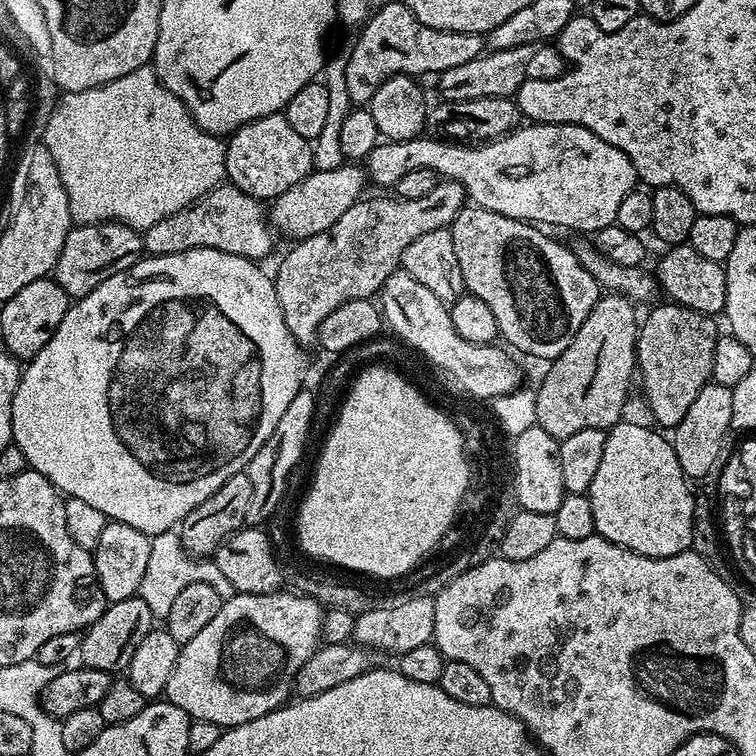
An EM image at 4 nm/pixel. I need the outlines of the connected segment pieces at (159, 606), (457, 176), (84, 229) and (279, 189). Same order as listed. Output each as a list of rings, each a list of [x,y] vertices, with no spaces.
[[[177,531],[163,532],[152,537],[149,565],[146,566],[145,577],[142,578],[142,585],[139,586],[138,594],[146,602],[146,606],[149,606],[153,617],[160,620],[167,619],[171,602],[178,598],[183,587],[190,586],[191,583],[195,582],[204,582],[213,587],[224,601],[236,594],[231,583],[227,581],[226,574],[222,573],[215,561],[189,555],[182,546]]]
[[[528,122],[513,128],[506,136],[480,142],[475,146],[468,142],[449,142],[444,138],[424,139],[389,140],[377,144],[366,161],[367,179],[371,183],[373,180],[376,184],[394,186],[398,178],[410,174],[410,170],[434,170],[437,177],[462,185],[467,199],[477,208],[497,212],[506,218],[526,220],[537,226],[561,224],[572,232],[588,234],[594,234],[598,229],[614,224],[622,198],[626,198],[626,194],[630,194],[638,184],[630,158],[626,158],[626,154],[622,154],[618,146],[610,146],[605,140],[598,138],[598,134],[586,130],[581,124]]]
[[[107,220],[101,224],[76,224],[62,242],[62,254],[54,269],[54,278],[69,298],[91,296],[106,278],[130,270],[145,255],[144,238],[137,229]]]
[[[278,112],[243,124],[227,137],[224,149],[227,183],[261,202],[271,202],[278,194],[286,194],[290,186],[302,182],[302,178],[313,171],[311,143],[296,133],[284,115]]]

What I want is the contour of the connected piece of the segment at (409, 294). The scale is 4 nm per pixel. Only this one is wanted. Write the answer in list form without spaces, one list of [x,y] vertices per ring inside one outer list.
[[[397,270],[390,274],[390,278],[386,278],[378,293],[378,307],[387,331],[389,328],[393,332],[389,333],[401,345],[409,344],[414,351],[421,352],[429,365],[444,365],[444,368],[456,373],[460,381],[463,381],[472,392],[487,395],[492,400],[521,387],[520,368],[512,361],[513,353],[503,352],[496,342],[466,342],[466,338],[461,338],[458,330],[454,330],[449,305],[441,302],[432,291],[426,290],[426,286],[418,282],[418,278],[410,278],[408,272]]]

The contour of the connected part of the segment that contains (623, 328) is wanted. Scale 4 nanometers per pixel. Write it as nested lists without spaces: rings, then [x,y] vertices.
[[[604,294],[601,295],[599,302],[594,306],[594,310],[590,310],[590,314],[586,318],[586,322],[582,322],[582,326],[578,326],[578,334],[574,334],[574,338],[570,342],[570,346],[566,346],[566,350],[562,350],[562,354],[560,356],[557,356],[555,360],[551,361],[547,365],[548,373],[544,376],[544,381],[541,382],[540,388],[537,387],[535,389],[536,394],[536,422],[538,427],[540,427],[542,430],[546,430],[546,434],[550,434],[553,436],[555,440],[561,441],[565,440],[566,438],[570,438],[570,434],[578,434],[578,430],[594,430],[595,428],[603,428],[605,430],[613,428],[616,424],[621,423],[623,414],[624,414],[624,403],[628,401],[628,397],[630,395],[630,389],[628,387],[631,386],[632,380],[634,384],[634,377],[637,375],[638,369],[636,367],[636,334],[638,331],[638,316],[636,320],[636,308],[637,305],[633,303],[633,301],[628,300],[625,298],[625,296],[621,296],[619,294]]]

